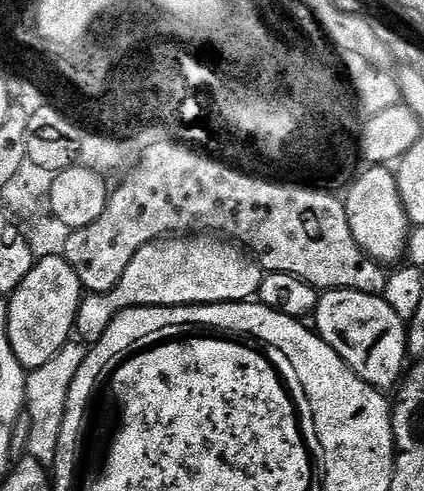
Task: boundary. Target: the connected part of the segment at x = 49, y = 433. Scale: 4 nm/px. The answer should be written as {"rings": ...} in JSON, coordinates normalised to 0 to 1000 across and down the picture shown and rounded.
{"rings":[[[160,697],[123,735],[113,735],[111,743],[94,745],[64,762],[57,833],[71,874],[61,916],[68,933],[94,939],[111,955],[130,943],[132,910],[139,906],[142,874],[146,872],[149,845],[156,839],[160,800],[182,754],[198,739],[205,713],[205,705],[193,697]]]}

